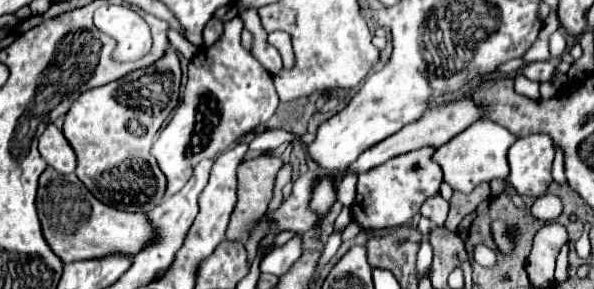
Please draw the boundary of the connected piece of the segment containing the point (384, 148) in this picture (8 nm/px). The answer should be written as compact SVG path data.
M461 99L461 101L451 101L447 105L441 105L441 107L431 107L425 111L423 117L419 117L417 121L405 125L401 131L397 131L395 135L383 139L381 143L373 145L371 149L367 149L365 153L359 155L359 159L347 169L347 171L355 171L355 173L363 173L363 171L369 171L371 167L377 167L381 163L385 163L387 159L391 157L397 157L397 155L403 155L403 153L409 153L409 151L415 151L423 145L433 145L433 147L441 147L443 143L451 141L455 135L459 135L463 129L467 129L471 123L475 123L477 119L483 117L483 109L473 101L473 99Z

